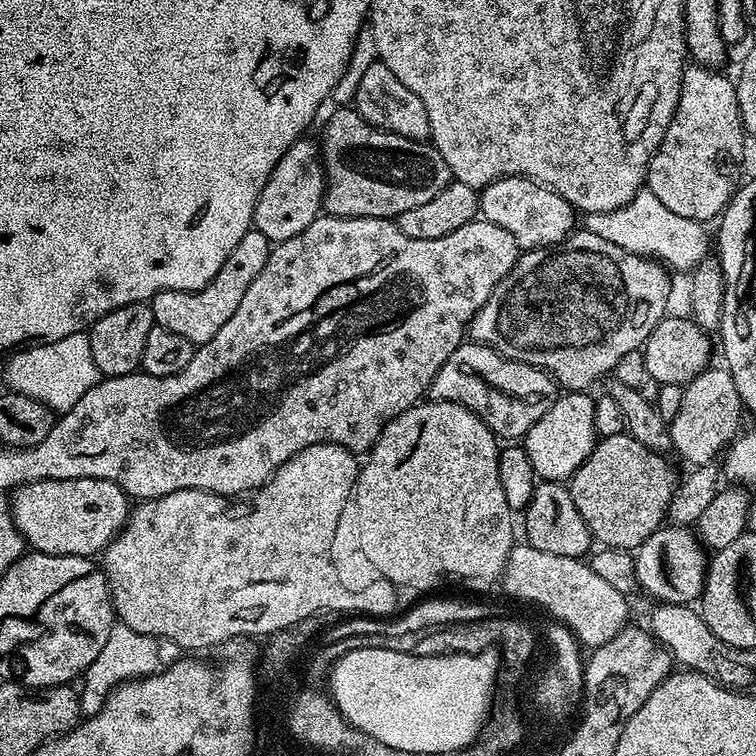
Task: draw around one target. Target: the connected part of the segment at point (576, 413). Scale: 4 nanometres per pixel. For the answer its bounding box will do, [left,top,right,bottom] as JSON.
[522,391,598,481]

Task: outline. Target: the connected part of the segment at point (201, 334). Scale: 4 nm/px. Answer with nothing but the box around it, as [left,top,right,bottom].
[150,230,273,346]

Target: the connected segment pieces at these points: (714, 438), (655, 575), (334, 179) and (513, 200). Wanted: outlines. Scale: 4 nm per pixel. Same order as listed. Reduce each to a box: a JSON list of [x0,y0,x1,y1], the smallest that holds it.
[[670,366,745,466],[635,526,710,604],[319,106,453,220],[479,176,578,250]]

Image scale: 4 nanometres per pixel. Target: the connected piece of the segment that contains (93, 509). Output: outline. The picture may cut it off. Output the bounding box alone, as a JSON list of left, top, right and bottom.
[11,478,130,556]

